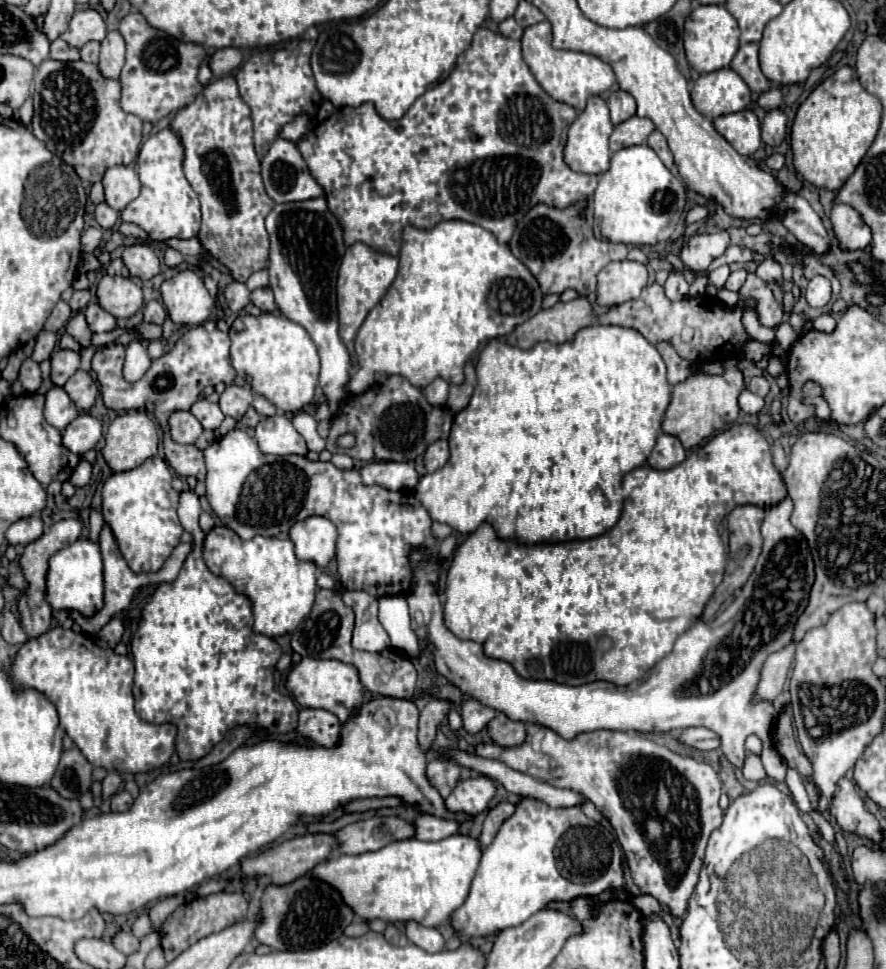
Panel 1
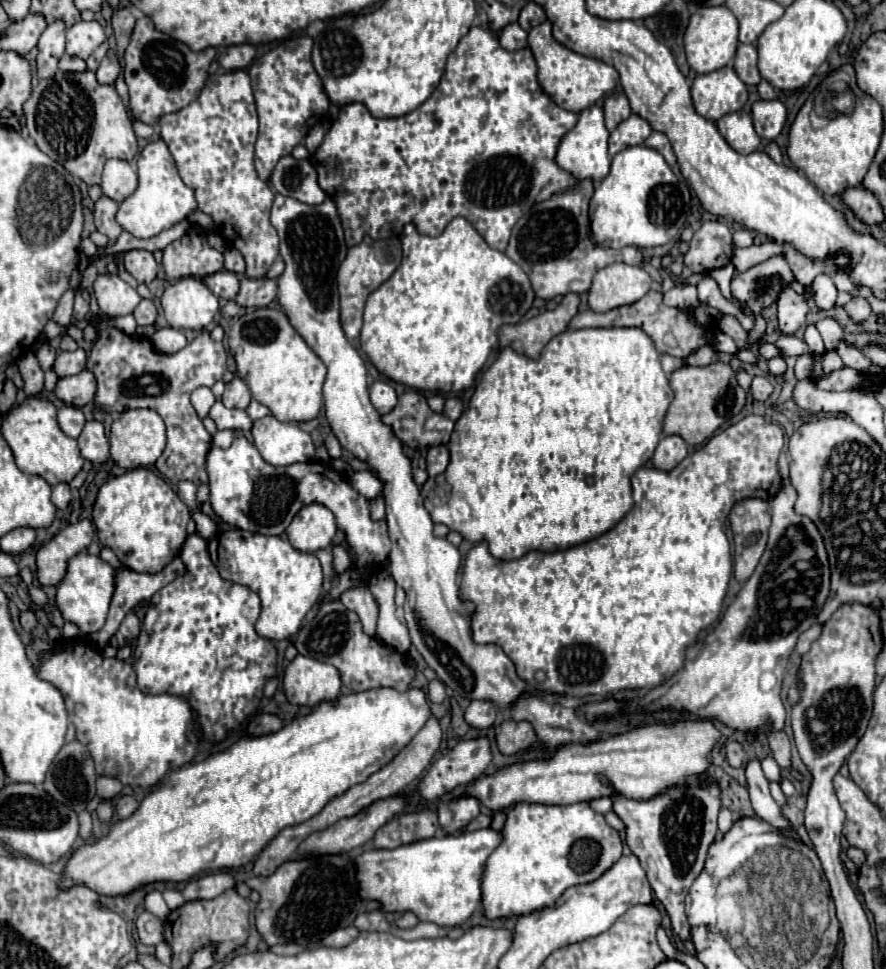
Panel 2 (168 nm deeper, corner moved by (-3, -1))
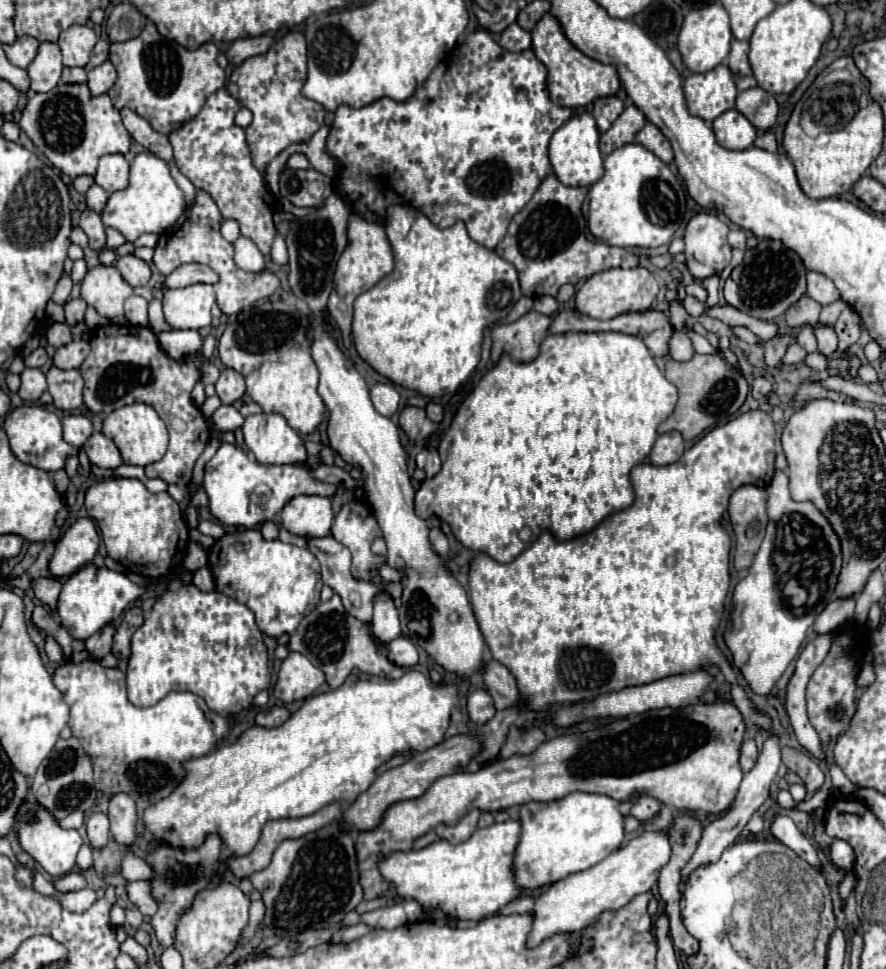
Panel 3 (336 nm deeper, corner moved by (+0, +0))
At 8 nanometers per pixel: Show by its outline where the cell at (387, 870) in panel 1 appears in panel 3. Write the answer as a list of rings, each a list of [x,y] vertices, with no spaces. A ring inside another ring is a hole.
[[[520,820],[496,822],[490,828],[476,830],[462,844],[450,844],[446,840],[436,840],[434,844],[422,850],[394,852],[384,862],[380,862],[380,872],[384,880],[396,886],[402,898],[418,900],[426,912],[440,908],[444,914],[450,914],[460,920],[482,920],[482,918],[496,914],[500,908],[504,908],[506,904],[510,904],[524,892],[524,888],[516,886],[516,880],[514,880],[514,854],[516,854],[518,840],[520,840]]]

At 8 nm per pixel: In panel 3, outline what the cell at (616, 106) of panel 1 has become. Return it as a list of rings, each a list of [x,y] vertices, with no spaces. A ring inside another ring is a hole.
[[[616,96],[594,100],[592,116],[596,120],[598,130],[606,132],[612,126],[612,122],[622,114],[622,110],[624,110],[624,102],[620,98],[616,98]]]

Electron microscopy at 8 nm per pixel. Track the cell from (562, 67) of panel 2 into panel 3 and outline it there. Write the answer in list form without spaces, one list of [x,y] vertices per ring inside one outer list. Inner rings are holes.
[[[552,14],[542,16],[542,20],[534,26],[534,30],[532,30],[532,50],[538,56],[538,60],[544,62],[544,66],[548,68],[546,84],[548,84],[550,100],[558,106],[564,106],[564,108],[588,106],[596,98],[614,96],[620,88],[620,78],[618,78],[616,68],[608,66],[608,64],[602,64],[602,62],[582,54],[566,38],[560,22]]]

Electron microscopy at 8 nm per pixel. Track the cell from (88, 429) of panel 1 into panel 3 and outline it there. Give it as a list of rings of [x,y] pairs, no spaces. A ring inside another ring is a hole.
[[[94,432],[90,436],[90,440],[84,446],[84,452],[88,454],[92,464],[106,470],[116,470],[122,464],[122,454],[118,446],[110,438],[106,438],[102,432]]]

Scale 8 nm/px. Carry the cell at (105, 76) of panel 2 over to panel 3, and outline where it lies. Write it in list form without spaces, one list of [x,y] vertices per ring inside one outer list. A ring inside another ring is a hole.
[[[108,60],[88,72],[88,88],[94,96],[106,94],[114,82],[116,82],[116,70]]]

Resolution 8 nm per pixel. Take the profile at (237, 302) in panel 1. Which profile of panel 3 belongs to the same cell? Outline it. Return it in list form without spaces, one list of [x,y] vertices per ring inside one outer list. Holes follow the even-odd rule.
[[[186,264],[186,266],[178,266],[178,270],[174,270],[174,274],[168,274],[164,280],[166,288],[182,288],[182,286],[190,286],[190,284],[214,284],[218,280],[218,276],[204,264]]]

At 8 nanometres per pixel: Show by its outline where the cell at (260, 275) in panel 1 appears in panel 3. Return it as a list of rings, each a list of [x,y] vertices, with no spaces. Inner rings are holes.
[[[276,236],[274,244],[272,244],[272,260],[276,264],[286,264],[288,262],[288,248],[286,248],[286,240],[284,236]]]

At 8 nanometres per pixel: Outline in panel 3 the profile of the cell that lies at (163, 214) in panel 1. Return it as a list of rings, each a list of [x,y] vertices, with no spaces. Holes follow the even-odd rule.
[[[142,152],[134,158],[134,162],[130,166],[128,188],[124,188],[120,192],[112,192],[100,216],[102,216],[104,226],[118,230],[120,234],[124,234],[126,240],[134,242],[138,236],[142,236],[146,232],[162,234],[164,230],[174,226],[174,222],[180,218],[180,214],[184,210],[186,210],[184,192],[174,182],[166,162],[160,160],[158,156],[154,156],[152,152]]]

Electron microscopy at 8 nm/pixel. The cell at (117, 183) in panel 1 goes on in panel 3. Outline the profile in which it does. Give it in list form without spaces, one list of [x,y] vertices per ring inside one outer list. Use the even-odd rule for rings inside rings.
[[[108,154],[100,158],[94,182],[106,192],[124,190],[128,186],[128,162],[122,154]]]

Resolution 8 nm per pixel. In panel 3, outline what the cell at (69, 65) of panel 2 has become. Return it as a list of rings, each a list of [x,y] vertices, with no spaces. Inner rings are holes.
[[[64,68],[62,82],[64,84],[84,84],[86,82],[86,70],[84,68]]]

